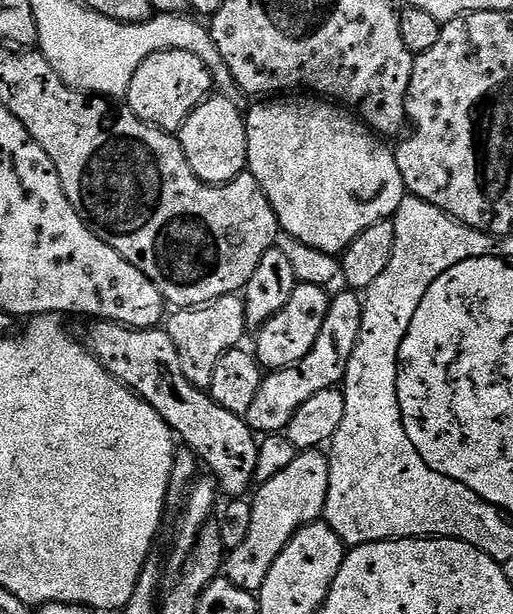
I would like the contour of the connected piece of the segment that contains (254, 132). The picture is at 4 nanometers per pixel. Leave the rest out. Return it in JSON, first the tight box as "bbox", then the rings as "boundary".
{"bbox":[246,94,406,254],"boundary":[[[308,94],[268,98],[253,104],[256,105],[246,112],[247,171],[259,182],[283,231],[314,250],[343,254],[350,242],[354,242],[354,238],[366,230],[366,226],[374,226],[374,222],[395,217],[406,195],[395,151],[391,147],[387,148],[384,145],[387,143],[351,111]]]}

